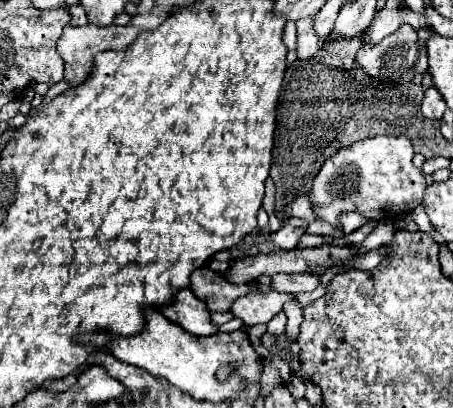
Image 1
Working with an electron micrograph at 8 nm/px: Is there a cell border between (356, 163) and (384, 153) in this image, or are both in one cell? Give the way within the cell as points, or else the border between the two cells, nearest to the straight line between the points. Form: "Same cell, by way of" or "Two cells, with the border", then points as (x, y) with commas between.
Same cell, by way of (370, 158)

